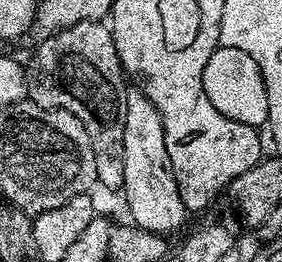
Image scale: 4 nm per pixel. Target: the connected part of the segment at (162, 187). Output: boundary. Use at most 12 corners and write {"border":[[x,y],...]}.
{"border":[[136,87],[124,99],[128,220],[170,235],[187,210],[161,116]]}

